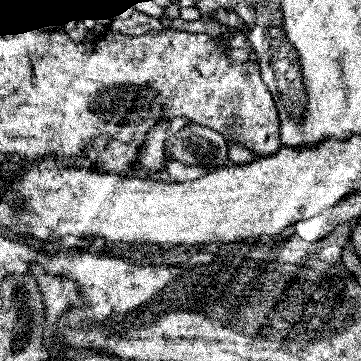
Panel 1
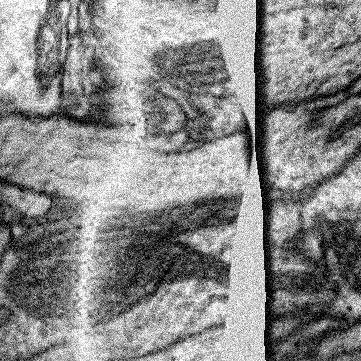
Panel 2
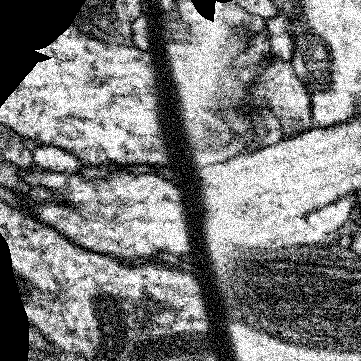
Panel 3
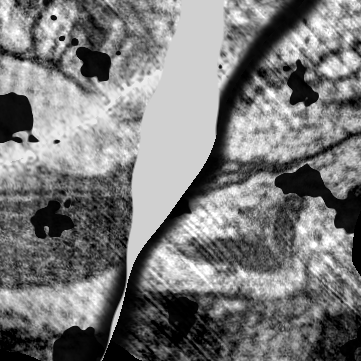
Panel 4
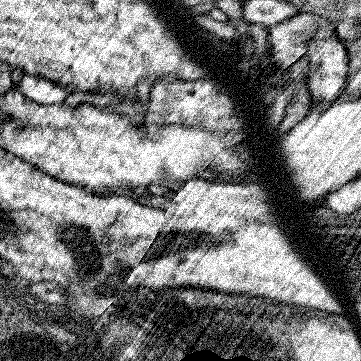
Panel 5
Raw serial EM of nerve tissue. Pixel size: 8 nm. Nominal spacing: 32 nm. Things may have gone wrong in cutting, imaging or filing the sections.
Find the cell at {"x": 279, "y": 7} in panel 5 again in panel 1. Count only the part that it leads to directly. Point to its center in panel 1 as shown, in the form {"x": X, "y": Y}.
{"x": 231, "y": 18}

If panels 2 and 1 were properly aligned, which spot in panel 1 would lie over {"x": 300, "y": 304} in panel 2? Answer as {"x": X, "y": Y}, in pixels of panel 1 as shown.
{"x": 82, "y": 349}

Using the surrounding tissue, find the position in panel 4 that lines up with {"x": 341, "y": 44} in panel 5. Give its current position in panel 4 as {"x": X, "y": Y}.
{"x": 43, "y": 11}

